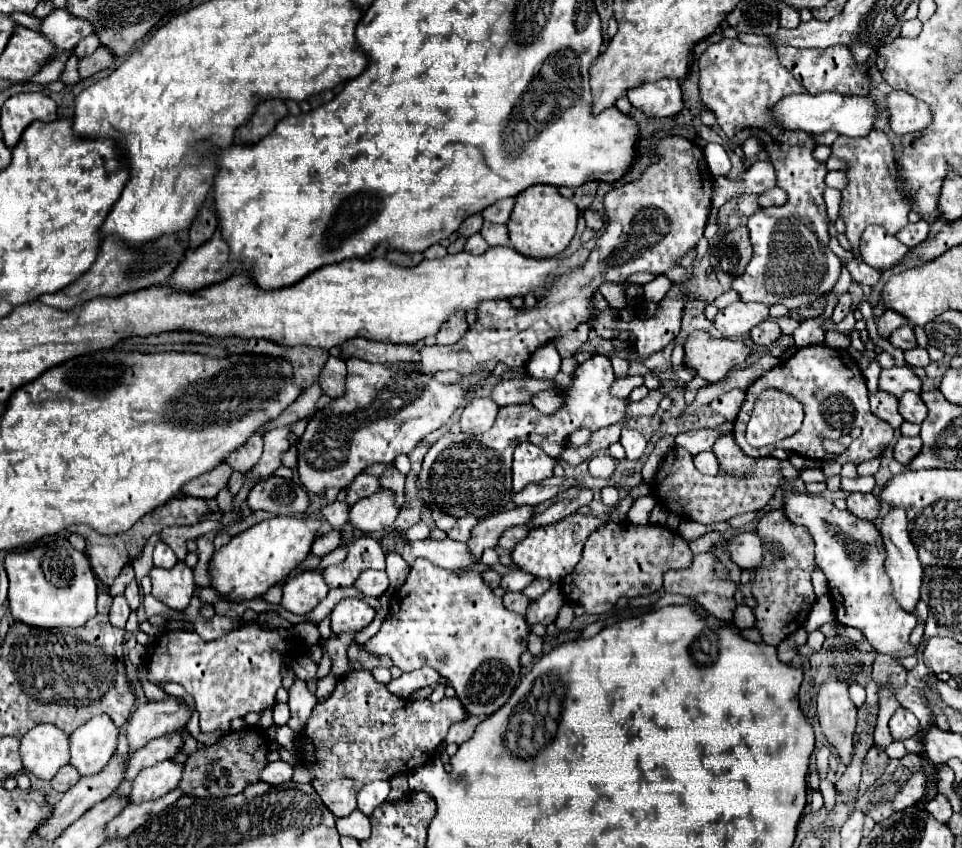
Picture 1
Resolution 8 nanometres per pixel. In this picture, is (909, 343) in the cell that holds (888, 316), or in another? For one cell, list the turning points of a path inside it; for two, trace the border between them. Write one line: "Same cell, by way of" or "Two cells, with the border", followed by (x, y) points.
Two cells, with the border (889, 340), (889, 337), (893, 334), (893, 331), (896, 331), (897, 329), (899, 329), (899, 327), (902, 327), (907, 323)

